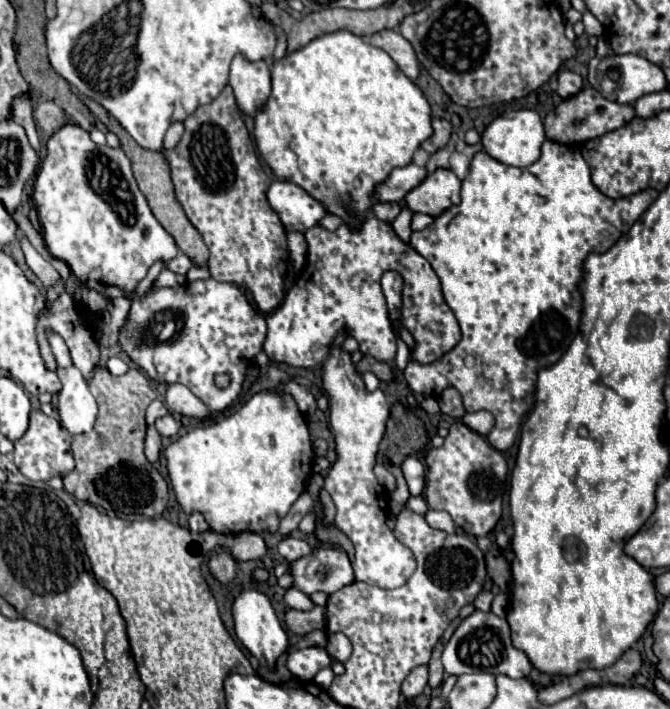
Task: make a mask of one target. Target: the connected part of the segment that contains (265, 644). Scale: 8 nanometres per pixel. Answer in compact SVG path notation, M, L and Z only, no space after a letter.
M249 586L249 588L243 588L239 590L239 594L233 598L233 606L231 606L231 612L233 612L233 622L235 622L235 632L237 632L237 638L243 642L243 646L261 662L265 664L267 668L273 668L275 666L275 660L287 650L287 644L289 644L289 636L285 632L285 628L281 626L269 598L259 592L257 588Z

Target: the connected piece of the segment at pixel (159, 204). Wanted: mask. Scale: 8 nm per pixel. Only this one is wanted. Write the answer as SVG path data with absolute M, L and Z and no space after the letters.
M85 98L83 102L87 104L87 108L93 112L93 116L95 116L97 120L101 120L111 132L115 132L115 134L121 138L121 148L125 150L127 158L129 158L131 164L133 164L133 174L135 174L135 180L137 180L137 184L139 184L139 190L141 190L143 196L147 198L147 202L149 202L149 206L151 206L155 218L157 218L157 220L161 222L161 226L175 238L175 244L179 246L179 250L181 250L183 254L187 254L197 266L207 264L207 260L209 260L209 250L207 250L207 246L205 246L201 234L199 234L197 228L187 220L187 216L185 216L181 204L179 204L177 198L175 198L173 182L171 182L171 174L169 174L169 164L167 164L165 156L163 156L161 152L153 152L153 150L141 148L135 140L131 140L131 136L125 132L125 128L123 128L101 104L97 104L95 100Z

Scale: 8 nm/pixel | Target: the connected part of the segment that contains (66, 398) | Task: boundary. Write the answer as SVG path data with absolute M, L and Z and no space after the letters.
M75 366L59 368L57 376L63 384L59 392L59 406L57 406L61 424L71 434L91 432L97 418L97 402L87 388L87 380Z

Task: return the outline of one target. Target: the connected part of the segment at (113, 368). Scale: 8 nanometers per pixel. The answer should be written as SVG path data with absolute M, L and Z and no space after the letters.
M109 358L109 360L107 360L107 370L109 370L113 376L121 376L121 374L125 374L125 372L129 370L129 366L127 366L125 360L121 360L121 358Z

